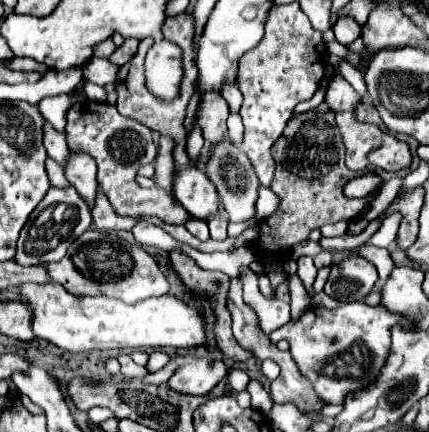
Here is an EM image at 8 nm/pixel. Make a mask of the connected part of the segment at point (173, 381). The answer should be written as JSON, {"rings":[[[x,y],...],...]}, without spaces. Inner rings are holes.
{"rings":[[[202,357],[178,367],[174,375],[168,379],[168,385],[176,393],[206,395],[218,381],[226,379],[226,375],[228,365],[224,361]]]}

